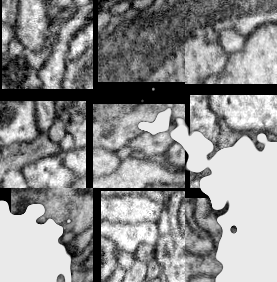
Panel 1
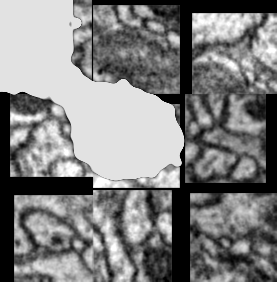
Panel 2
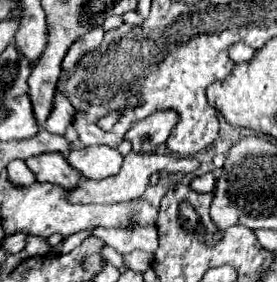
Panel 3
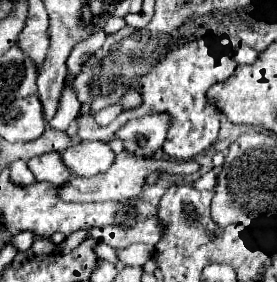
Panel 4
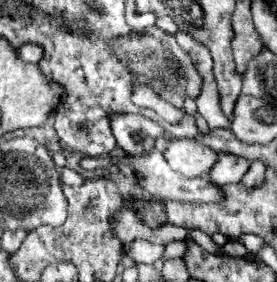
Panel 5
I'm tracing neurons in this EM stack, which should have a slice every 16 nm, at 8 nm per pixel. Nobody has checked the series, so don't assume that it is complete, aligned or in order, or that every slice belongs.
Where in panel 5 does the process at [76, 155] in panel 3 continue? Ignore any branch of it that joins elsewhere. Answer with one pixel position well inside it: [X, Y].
[189, 156]

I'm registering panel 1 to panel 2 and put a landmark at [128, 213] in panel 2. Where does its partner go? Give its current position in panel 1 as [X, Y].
[41, 23]

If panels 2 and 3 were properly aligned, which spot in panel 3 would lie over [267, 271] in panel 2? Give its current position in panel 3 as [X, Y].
[7, 268]

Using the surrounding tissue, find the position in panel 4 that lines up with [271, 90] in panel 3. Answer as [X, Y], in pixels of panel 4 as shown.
[275, 90]

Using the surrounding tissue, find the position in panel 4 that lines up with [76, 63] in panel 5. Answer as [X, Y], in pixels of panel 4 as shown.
[200, 63]

